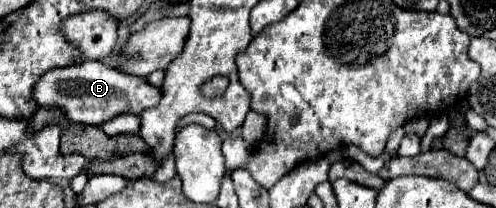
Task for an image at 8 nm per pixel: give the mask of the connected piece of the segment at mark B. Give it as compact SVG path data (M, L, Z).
M83 61L69 67L55 67L55 71L43 73L35 83L35 101L39 107L61 109L69 121L85 125L101 125L115 115L133 113L139 115L143 109L155 107L161 99L161 91L145 83L145 79L119 73L101 61Z

